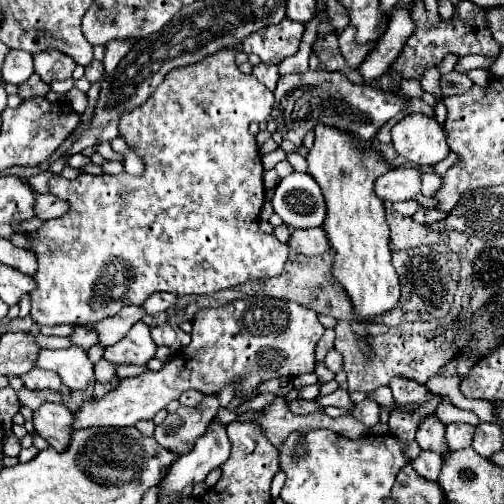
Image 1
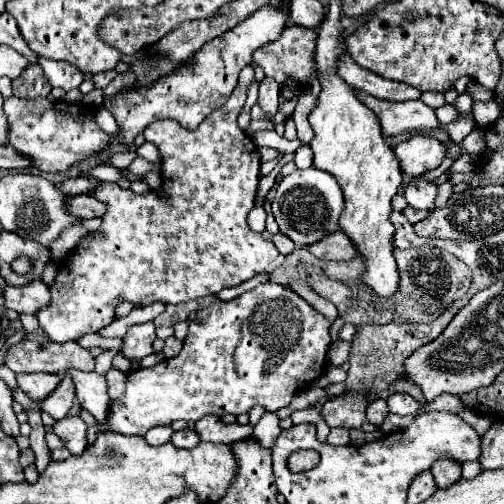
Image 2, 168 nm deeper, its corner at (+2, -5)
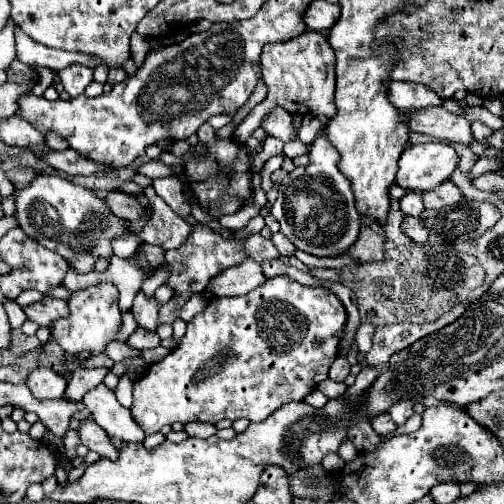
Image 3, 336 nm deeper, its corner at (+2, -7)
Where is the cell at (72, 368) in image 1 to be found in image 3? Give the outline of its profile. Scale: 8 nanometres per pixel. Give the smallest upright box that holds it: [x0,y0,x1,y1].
[83,385,145,443]

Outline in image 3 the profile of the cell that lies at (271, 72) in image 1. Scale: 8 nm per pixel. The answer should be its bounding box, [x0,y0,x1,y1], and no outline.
[261,107,297,143]

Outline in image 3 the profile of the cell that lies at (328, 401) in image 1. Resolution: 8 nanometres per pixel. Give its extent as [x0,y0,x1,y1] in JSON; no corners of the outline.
[385,413,421,439]

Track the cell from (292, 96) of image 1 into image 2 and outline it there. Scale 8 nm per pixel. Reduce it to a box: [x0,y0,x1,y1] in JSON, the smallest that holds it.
[355,89,439,135]

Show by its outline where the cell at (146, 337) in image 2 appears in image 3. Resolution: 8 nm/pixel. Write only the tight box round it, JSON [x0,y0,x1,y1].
[131,291,159,331]

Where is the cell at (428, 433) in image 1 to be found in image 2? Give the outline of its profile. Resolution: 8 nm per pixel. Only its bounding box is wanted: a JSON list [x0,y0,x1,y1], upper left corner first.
[431,457,461,487]

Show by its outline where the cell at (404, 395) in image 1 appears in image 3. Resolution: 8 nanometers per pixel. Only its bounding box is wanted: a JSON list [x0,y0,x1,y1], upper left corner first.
[389,401,413,425]

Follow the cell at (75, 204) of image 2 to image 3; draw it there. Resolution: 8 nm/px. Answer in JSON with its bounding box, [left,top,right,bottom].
[105,191,149,221]

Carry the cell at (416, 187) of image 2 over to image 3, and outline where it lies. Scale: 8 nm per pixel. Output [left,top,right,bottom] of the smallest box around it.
[423,181,463,209]

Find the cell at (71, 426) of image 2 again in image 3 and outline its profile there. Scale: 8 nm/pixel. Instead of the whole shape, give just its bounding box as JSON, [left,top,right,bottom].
[79,421,119,461]

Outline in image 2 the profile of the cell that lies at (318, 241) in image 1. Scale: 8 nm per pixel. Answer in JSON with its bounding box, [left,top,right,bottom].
[307,231,357,261]

